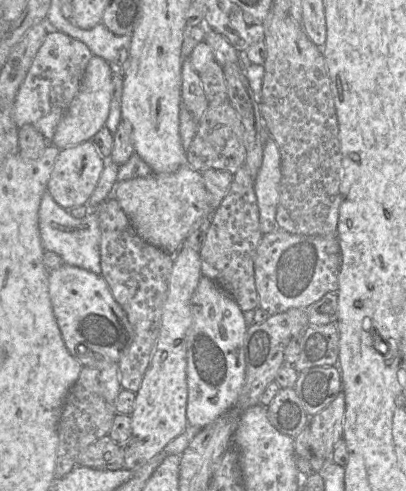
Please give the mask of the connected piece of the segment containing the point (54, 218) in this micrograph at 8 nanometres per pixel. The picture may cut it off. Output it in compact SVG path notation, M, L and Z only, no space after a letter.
M46 191L42 196L38 215L40 238L45 251L58 254L64 264L101 274L101 231L95 211L90 211L84 218L77 219L70 214L70 211L59 206Z

